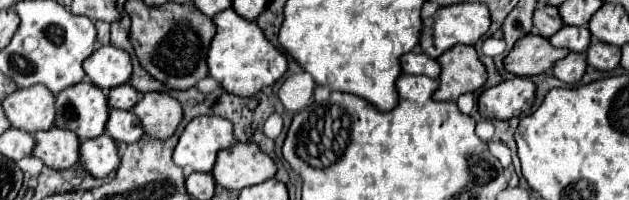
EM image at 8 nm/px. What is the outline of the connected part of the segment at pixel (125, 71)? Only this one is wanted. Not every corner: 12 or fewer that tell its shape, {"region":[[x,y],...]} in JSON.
{"region":[[113,45],[93,51],[83,67],[101,89],[127,83],[129,53]]}

